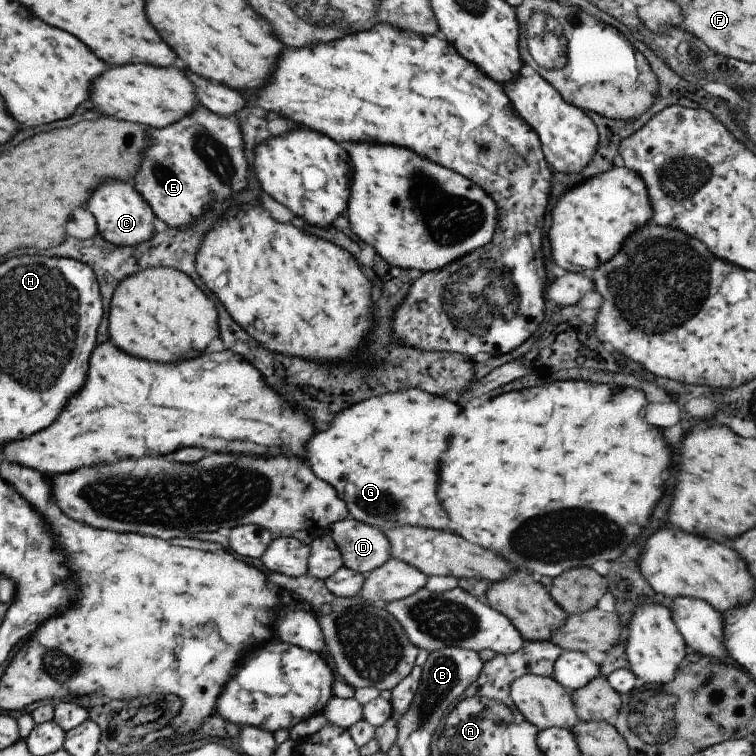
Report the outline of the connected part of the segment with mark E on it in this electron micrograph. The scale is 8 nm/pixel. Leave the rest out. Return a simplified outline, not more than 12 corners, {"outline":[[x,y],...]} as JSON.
{"outline":[[237,116],[146,130],[132,187],[167,227],[247,186]]}

